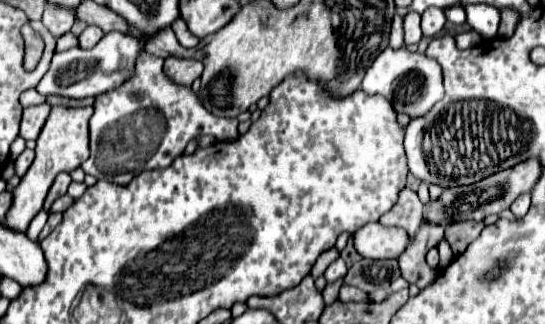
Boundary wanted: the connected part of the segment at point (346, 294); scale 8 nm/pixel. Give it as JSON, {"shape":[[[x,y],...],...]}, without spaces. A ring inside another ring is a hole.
{"shape":[[[342,285],[340,287],[340,301],[368,301],[368,295],[360,289],[354,289],[354,287],[348,287],[348,285]]]}

